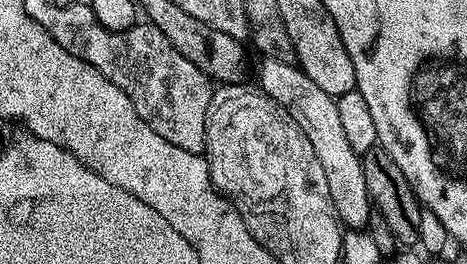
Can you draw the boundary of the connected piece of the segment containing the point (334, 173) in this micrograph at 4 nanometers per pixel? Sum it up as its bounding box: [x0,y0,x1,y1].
[258,58,374,229]

